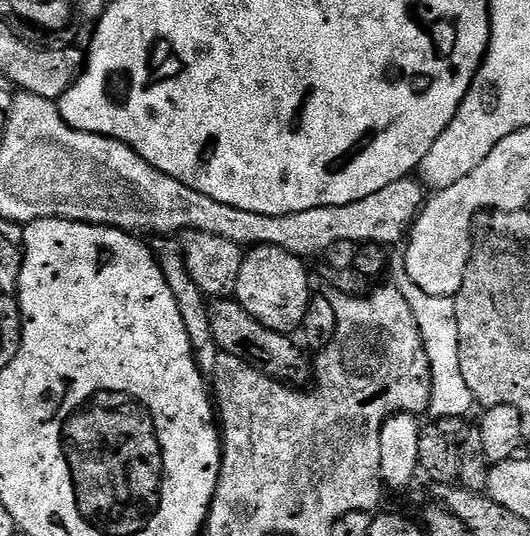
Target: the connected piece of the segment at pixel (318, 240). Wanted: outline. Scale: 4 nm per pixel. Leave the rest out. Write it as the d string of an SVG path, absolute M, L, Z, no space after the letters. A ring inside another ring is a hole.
M405 178L398 182L390 182L390 186L378 190L378 194L370 194L370 198L362 198L346 206L322 206L314 210L302 210L298 214L259 217L258 240L266 246L278 246L278 250L286 250L301 258L323 257L328 248L334 246L334 242L354 242L358 246L361 244L391 246L400 239L401 243L409 235L425 203L425 185L419 179Z

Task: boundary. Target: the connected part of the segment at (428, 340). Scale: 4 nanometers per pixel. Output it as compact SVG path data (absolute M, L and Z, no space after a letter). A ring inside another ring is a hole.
M401 279L398 290L414 314L414 322L419 328L425 352L427 352L428 369L431 372L431 400L429 415L436 420L443 420L464 412L466 406L473 405L472 391L462 378L460 348L457 346L458 318L456 301L451 296L431 296L426 290L418 290L410 279Z

